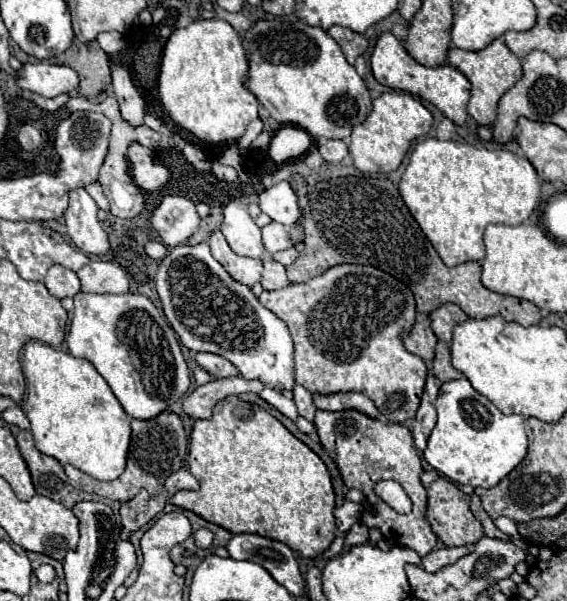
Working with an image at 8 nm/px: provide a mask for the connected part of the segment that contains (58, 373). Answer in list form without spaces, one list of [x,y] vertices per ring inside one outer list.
[[[28,341],[21,358],[22,373],[26,381],[24,413],[30,421],[36,449],[44,455],[58,459],[62,465],[74,465],[82,473],[98,481],[114,481],[124,473],[126,453],[130,445],[130,415],[122,409],[120,401],[112,393],[106,379],[96,367],[80,357],[72,357],[66,351],[54,349],[42,341]]]

